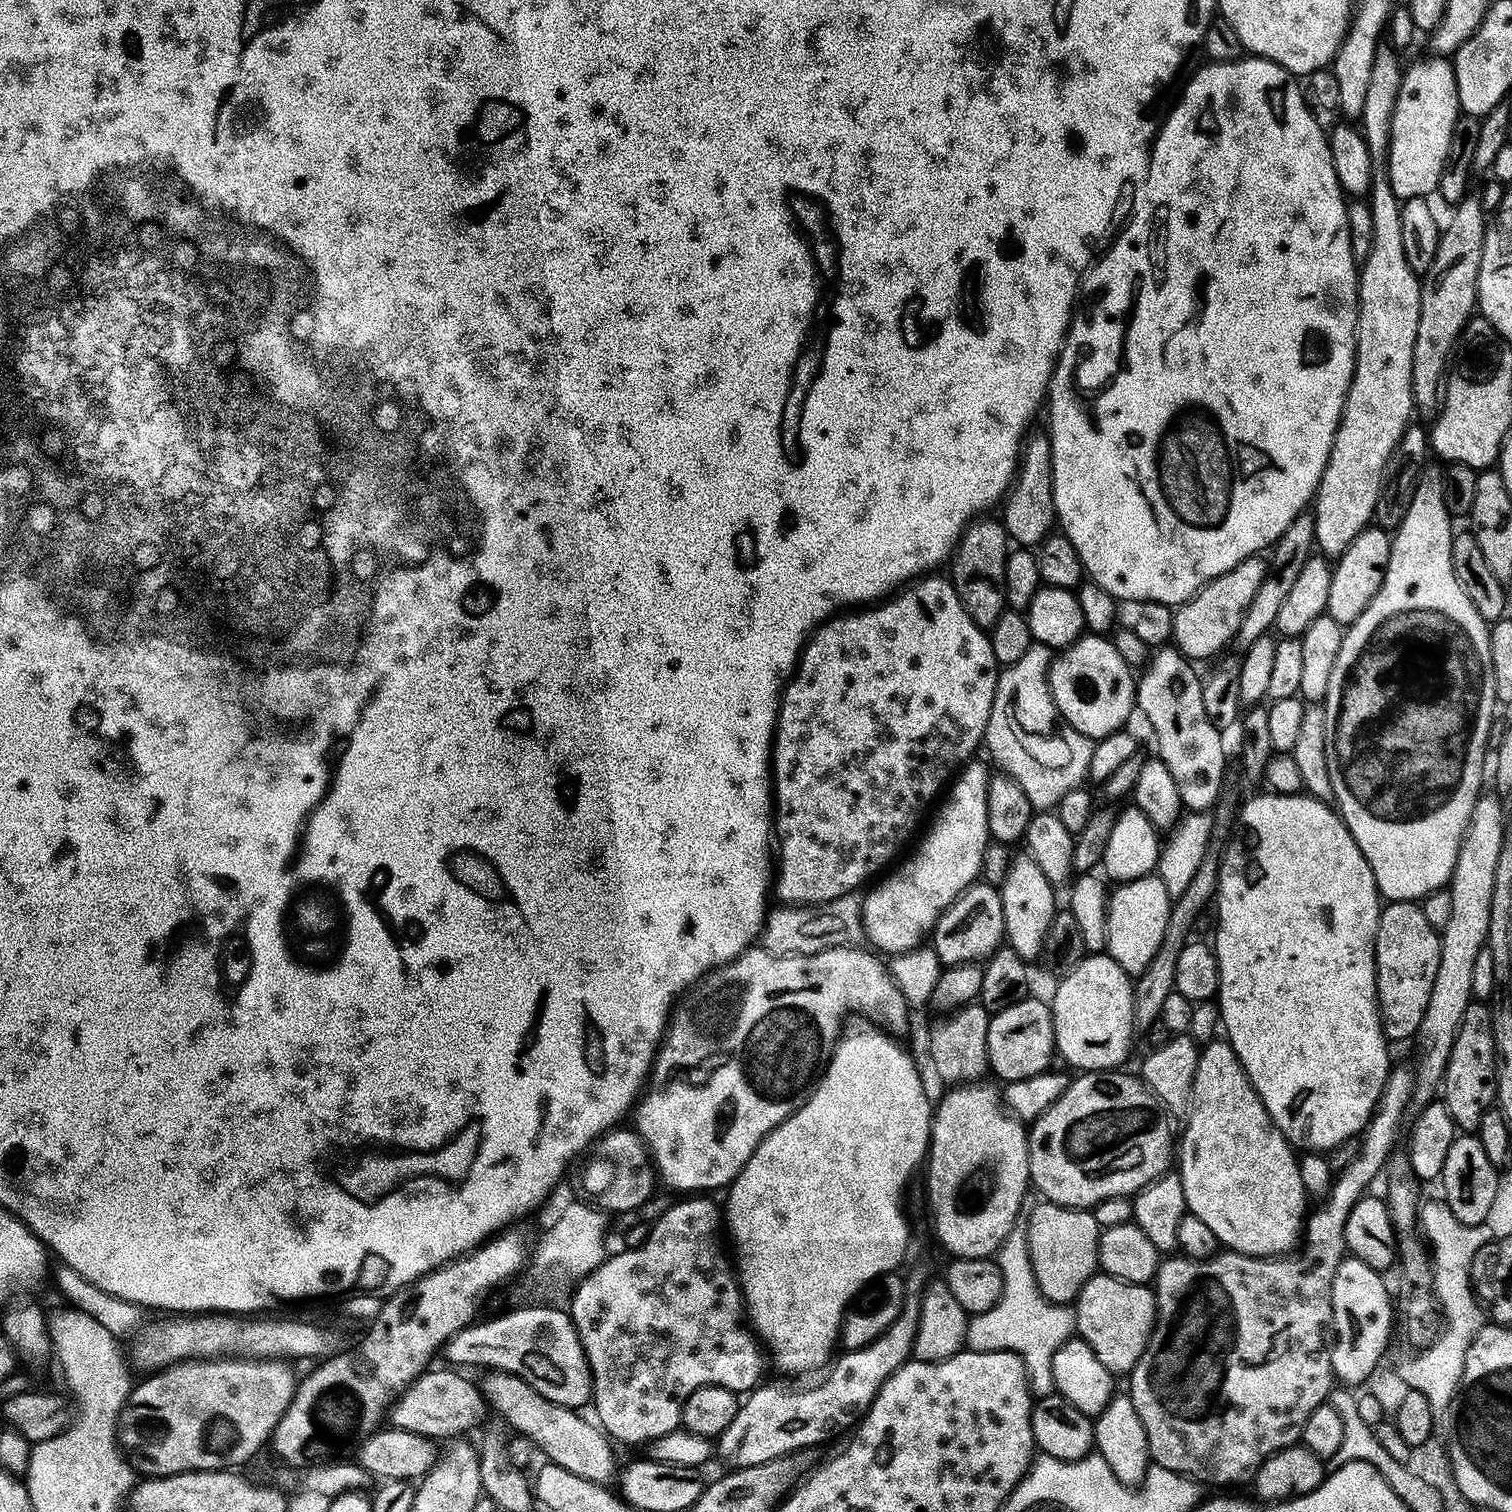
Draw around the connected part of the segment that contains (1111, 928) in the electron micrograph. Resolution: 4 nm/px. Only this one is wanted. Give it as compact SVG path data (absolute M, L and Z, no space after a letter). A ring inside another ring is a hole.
M1159 875L1125 880L1111 889L1106 900L1106 952L1130 974L1139 974L1154 958L1166 934L1168 914L1172 910L1166 886Z

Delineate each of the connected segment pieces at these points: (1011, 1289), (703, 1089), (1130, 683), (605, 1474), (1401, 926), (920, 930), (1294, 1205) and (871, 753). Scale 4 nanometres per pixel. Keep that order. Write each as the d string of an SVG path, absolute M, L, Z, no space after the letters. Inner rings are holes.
M1027 1259L999 1261L1002 1294L994 1306L968 1320L967 1347L973 1352L1016 1352L1028 1367L1033 1397L1056 1392L1054 1354L1076 1332L1076 1314L1067 1304L1051 1304L1040 1292Z
M752 946L741 956L734 957L729 964L721 964L720 967L701 976L692 985L686 998L677 999L670 1013L664 1038L660 1041L656 1058L652 1061L652 1071L646 1084L646 1091L634 1105L635 1131L639 1132L648 1148L648 1154L652 1158L659 1183L663 1187L665 1184L666 1187L680 1192L676 1194L700 1194L708 1190L704 1188L722 1187L721 1189L723 1189L725 1186L731 1185L754 1154L760 1141L767 1138L782 1121L788 1119L808 1099L814 1087L814 1081L821 1075L822 1069L832 1058L832 1049L842 1035L842 1025L845 1023L844 1015L847 1012L866 1012L870 1016L884 1016L883 1027L892 1034L900 1034L896 1032L907 1030L910 1009L906 998L903 997L902 990L892 979L885 963L880 962L880 956L871 951L868 951L869 953L863 952L860 948L862 947L824 946L818 952L810 953L807 956L776 956L763 946Z
M1084 634L1067 648L1057 651L1052 657L1047 678L1053 702L1064 723L1080 731L1082 735L1091 737L1093 741L1102 740L1111 732L1121 731L1127 725L1124 723L1131 718L1132 712L1134 713L1136 680L1133 669L1123 660L1107 635Z
M488 1370L485 1371L484 1377L478 1380L481 1391L484 1393L485 1401L489 1405L492 1404L498 1411L504 1415L504 1420L512 1428L517 1428L520 1436L528 1436L532 1439L532 1443L542 1453L545 1452L547 1459L551 1463L562 1466L566 1470L570 1470L570 1474L578 1474L578 1478L586 1478L593 1480L595 1484L607 1485L608 1479L615 1477L618 1472L618 1464L616 1468L616 1456L612 1453L614 1447L613 1441L595 1423L592 1424L588 1420L583 1420L579 1411L568 1408L566 1405L556 1405L552 1401L548 1401L538 1393L520 1376L514 1373Z
M1394 900L1381 907L1374 947L1377 1002L1383 1032L1392 1042L1408 1040L1411 1036L1413 1039L1419 1033L1420 1023L1426 1014L1430 990L1434 990L1434 978L1438 978L1440 932L1426 922L1426 914L1419 903Z
M965 763L959 775L951 781L943 797L945 800L940 813L933 818L928 833L919 837L920 845L913 850L912 857L905 864L897 863L877 888L867 889L869 892L863 897L863 935L867 942L869 940L873 944L873 949L881 948L876 950L897 954L921 947L923 940L920 939L923 936L925 939L931 933L936 919L971 884L977 883L981 875L984 852L990 843L990 771L988 772L986 765L976 763Z
M1215 1038L1203 1045L1192 1083L1192 1103L1187 1120L1184 1137L1178 1140L1178 1175L1187 1211L1202 1218L1225 1249L1247 1256L1283 1256L1291 1253L1306 1227L1304 1207L1310 1203L1310 1196L1302 1182L1300 1161L1294 1148L1271 1120L1262 1098L1227 1039Z
M925 574L871 606L848 610L825 620L801 647L796 667L779 693L776 735L770 740L770 788L774 793L774 840L778 845L778 863L774 868L774 896L785 905L829 903L847 892L863 889L869 883L867 880L879 868L887 869L897 859L895 856L899 854L900 847L912 835L917 835L916 827L919 826L928 803L945 791L957 769L971 761L972 751L981 747L990 720L991 704L994 702L998 663L989 633L976 625L974 618L970 618L951 579L944 577L943 580L936 575L940 574Z

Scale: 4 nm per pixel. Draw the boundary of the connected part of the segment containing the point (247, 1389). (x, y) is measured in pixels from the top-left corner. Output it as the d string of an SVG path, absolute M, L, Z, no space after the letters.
M213 1358L186 1359L177 1364L171 1364L151 1374L145 1375L145 1380L135 1385L130 1392L127 1404L121 1409L118 1421L118 1444L126 1453L128 1460L137 1473L148 1478L158 1476L174 1476L178 1472L206 1472L209 1470L232 1470L236 1464L244 1464L260 1447L267 1445L272 1439L272 1432L278 1426L282 1414L290 1406L292 1395L296 1392L298 1376L292 1373L291 1363L283 1359L243 1359L243 1358Z

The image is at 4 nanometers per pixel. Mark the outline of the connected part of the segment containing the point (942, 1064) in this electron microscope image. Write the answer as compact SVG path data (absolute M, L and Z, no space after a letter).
M969 1002L963 1007L949 1011L945 1020L940 1020L928 1032L926 1047L934 1056L937 1069L949 1085L959 1086L965 1082L980 1082L988 1072L988 1021L990 1013L983 1004Z

